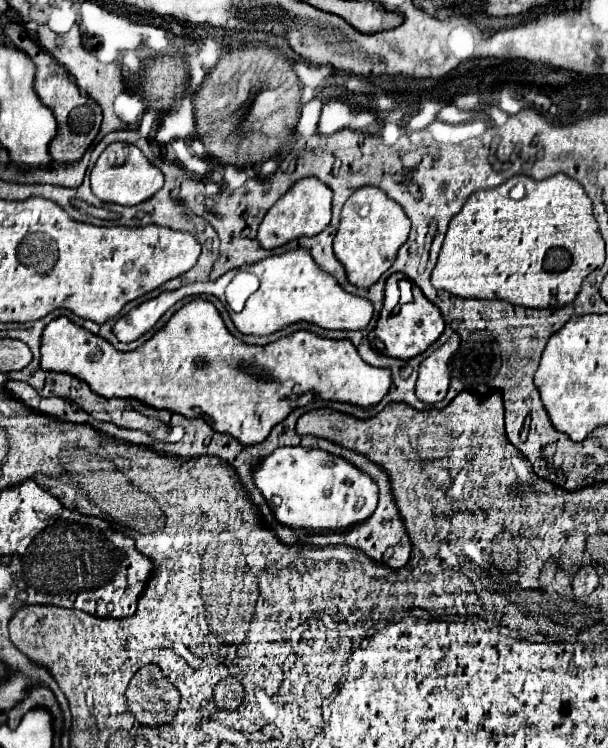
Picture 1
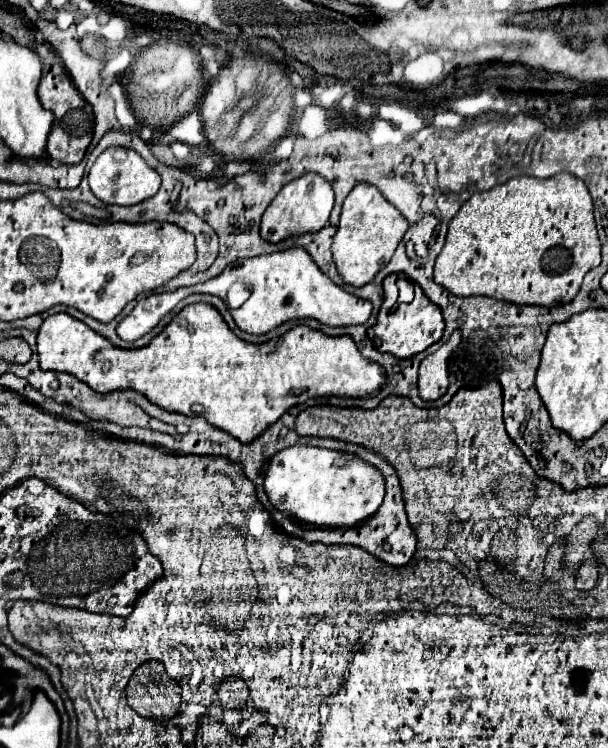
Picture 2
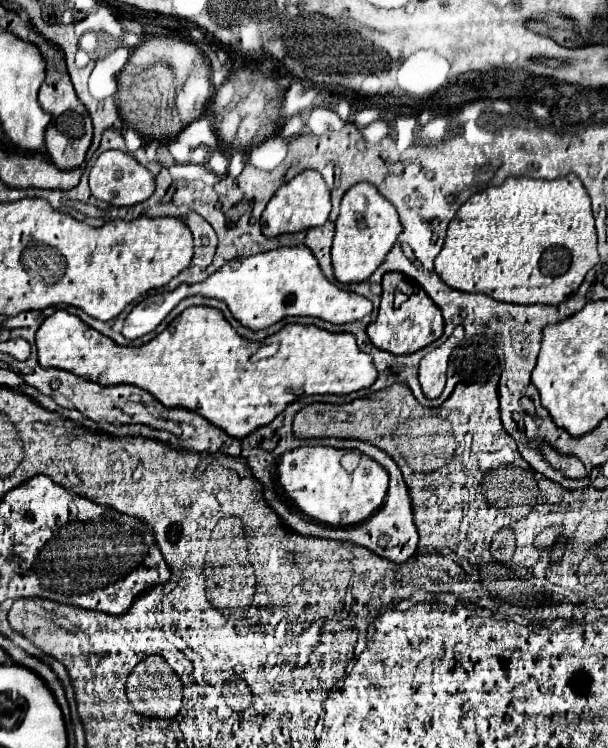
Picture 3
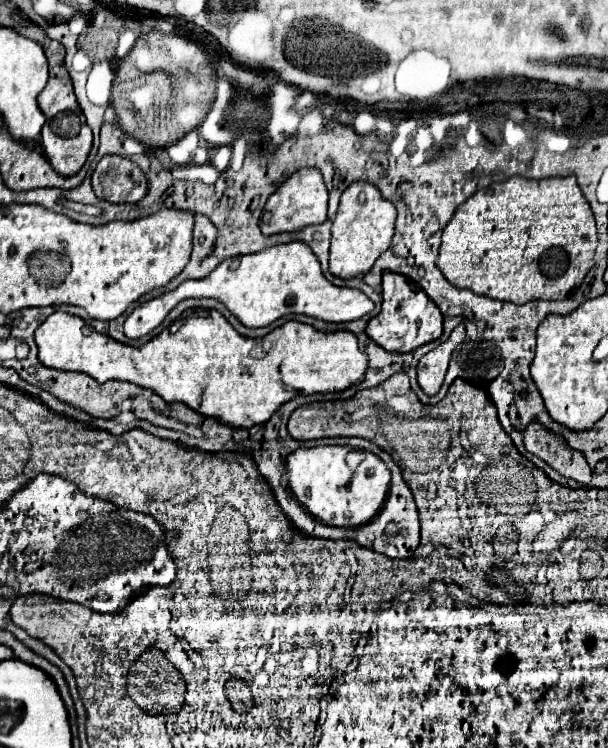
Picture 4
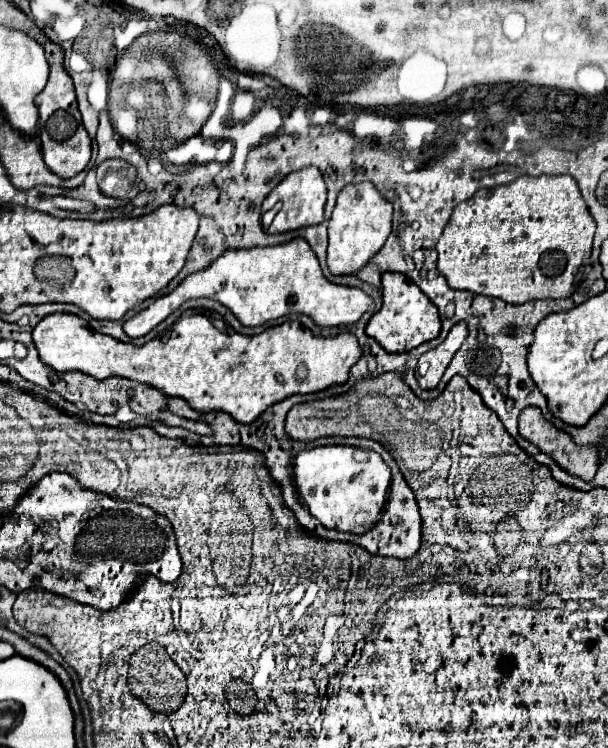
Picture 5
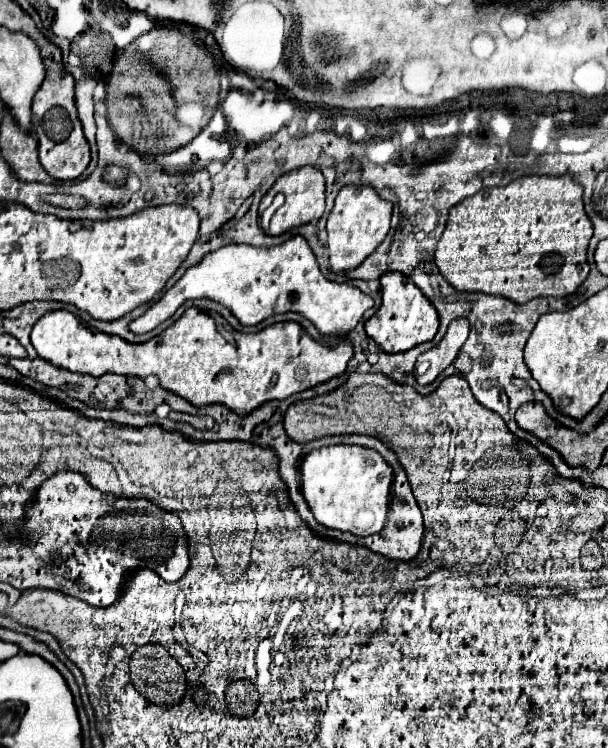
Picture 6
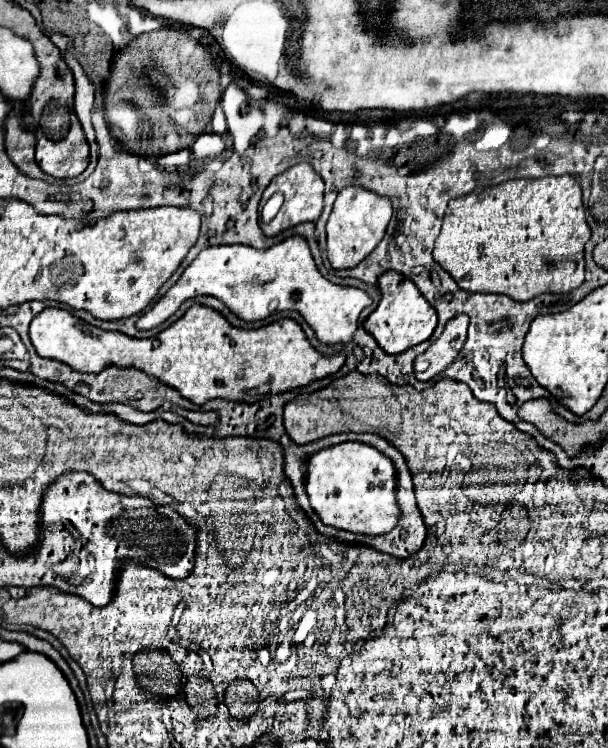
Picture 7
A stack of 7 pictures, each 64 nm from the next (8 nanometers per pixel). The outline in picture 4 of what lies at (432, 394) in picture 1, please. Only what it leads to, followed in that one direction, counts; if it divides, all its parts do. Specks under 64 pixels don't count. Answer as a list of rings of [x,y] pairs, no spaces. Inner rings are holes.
[[[464,324],[456,326],[450,334],[450,338],[440,344],[438,348],[434,348],[432,352],[428,352],[420,364],[418,364],[418,384],[420,388],[426,392],[426,394],[436,394],[444,382],[444,376],[446,376],[446,370],[448,370],[448,362],[450,362],[450,356],[454,352],[454,348],[466,338],[466,328]]]

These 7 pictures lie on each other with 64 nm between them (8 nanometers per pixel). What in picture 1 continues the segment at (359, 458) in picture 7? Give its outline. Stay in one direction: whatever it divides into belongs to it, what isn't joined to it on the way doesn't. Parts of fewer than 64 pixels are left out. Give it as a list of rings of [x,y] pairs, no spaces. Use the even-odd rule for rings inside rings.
[[[278,448],[254,470],[254,484],[268,500],[276,520],[308,532],[344,530],[346,526],[368,520],[378,506],[378,484],[370,474],[362,472],[352,462],[318,448]],[[274,496],[282,498],[280,506],[272,502]]]

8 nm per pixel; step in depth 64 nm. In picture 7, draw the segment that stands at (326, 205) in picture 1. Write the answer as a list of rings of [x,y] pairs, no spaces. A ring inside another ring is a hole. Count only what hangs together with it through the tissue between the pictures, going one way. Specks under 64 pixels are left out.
[[[300,162],[296,166],[292,166],[290,170],[278,174],[270,184],[268,188],[264,190],[262,194],[262,200],[260,200],[260,208],[266,204],[266,200],[276,194],[276,192],[282,192],[284,196],[284,204],[282,208],[278,210],[278,214],[272,218],[272,222],[262,222],[260,220],[260,228],[266,236],[276,236],[278,232],[286,230],[286,228],[292,228],[296,224],[302,224],[302,222],[316,222],[320,218],[320,212],[322,212],[322,198],[324,198],[324,182],[322,178],[314,172],[314,168],[306,162]]]

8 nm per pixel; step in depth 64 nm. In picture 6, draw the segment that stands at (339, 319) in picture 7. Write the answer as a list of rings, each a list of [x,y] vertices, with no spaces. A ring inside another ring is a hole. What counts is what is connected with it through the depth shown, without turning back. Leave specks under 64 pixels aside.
[[[292,236],[280,246],[252,248],[246,244],[228,244],[208,252],[198,264],[190,266],[184,276],[164,292],[164,296],[150,306],[140,318],[130,322],[130,330],[144,334],[168,320],[182,302],[194,298],[210,298],[230,308],[230,312],[244,326],[254,326],[274,314],[300,312],[308,318],[320,334],[348,336],[356,328],[362,314],[374,306],[374,300],[350,284],[336,284],[324,278],[316,256],[302,236]]]

